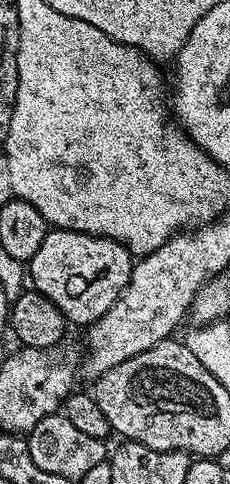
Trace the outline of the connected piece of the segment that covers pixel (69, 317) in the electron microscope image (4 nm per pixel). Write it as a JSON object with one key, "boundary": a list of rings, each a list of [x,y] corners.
{"boundary":[[[53,228],[43,238],[43,246],[35,250],[35,258],[28,260],[27,280],[35,291],[55,304],[70,325],[88,326],[115,306],[129,285],[134,263],[134,257],[119,242],[105,236]]]}

